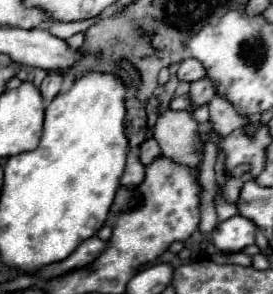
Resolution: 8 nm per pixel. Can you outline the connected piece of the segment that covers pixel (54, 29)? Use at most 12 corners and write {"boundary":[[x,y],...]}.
{"boundary":[[97,17],[73,23],[45,23],[51,35],[67,39],[85,31]]}

